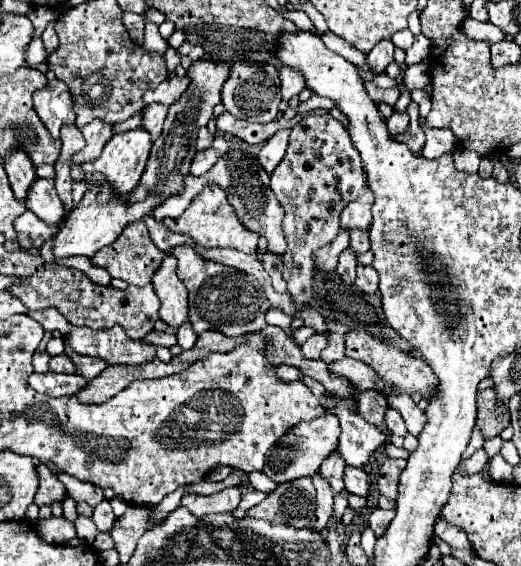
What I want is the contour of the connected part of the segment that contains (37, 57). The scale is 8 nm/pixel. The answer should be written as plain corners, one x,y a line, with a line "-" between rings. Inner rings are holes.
34,39
34,41
30,43
30,47
26,47
26,63
28,63
30,67
36,67
36,65
46,63
46,51
44,51
42,39

